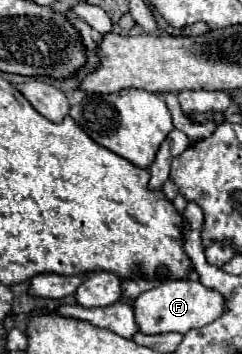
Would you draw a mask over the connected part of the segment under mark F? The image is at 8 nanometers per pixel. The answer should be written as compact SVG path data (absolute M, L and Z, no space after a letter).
M166 280L160 286L142 292L132 306L138 330L142 334L166 334L166 332L186 334L192 328L200 328L214 322L224 312L224 298L216 290L210 290L200 282Z

